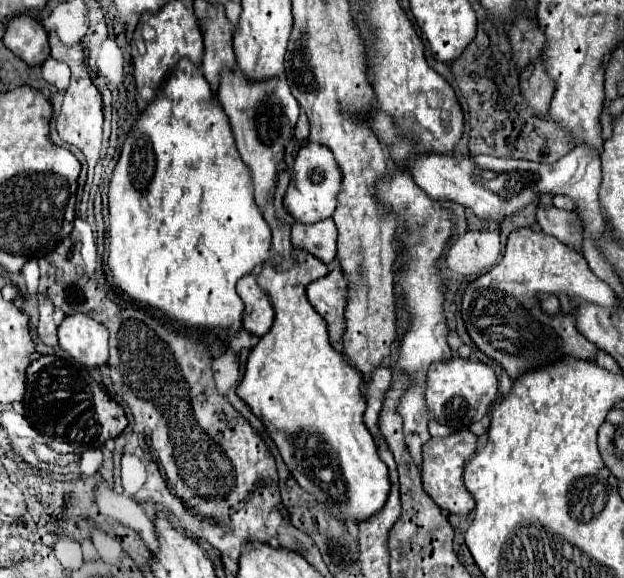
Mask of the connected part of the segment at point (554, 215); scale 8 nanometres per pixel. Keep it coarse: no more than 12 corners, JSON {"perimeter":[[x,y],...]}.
{"perimeter":[[539,207],[543,233],[581,247],[581,223],[573,211]]}

